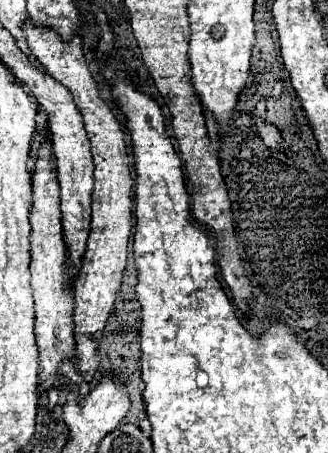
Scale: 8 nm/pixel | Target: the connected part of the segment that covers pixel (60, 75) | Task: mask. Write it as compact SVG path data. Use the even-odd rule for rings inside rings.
M28 17L22 21L22 31L26 35L28 47L32 55L46 67L46 71L58 79L74 97L74 103L78 111L84 117L84 127L88 133L88 139L92 143L92 157L94 157L94 193L92 193L92 227L88 237L88 247L82 257L82 267L76 279L74 287L74 337L76 337L76 353L78 353L78 369L84 381L90 381L94 373L98 371L100 357L96 351L96 345L102 337L102 329L108 321L108 315L112 311L116 293L122 283L122 271L126 267L128 257L128 239L132 229L132 177L130 177L130 163L124 143L124 133L112 115L110 107L104 105L102 97L98 95L96 81L92 79L88 65L82 55L82 41L78 35L70 41L58 39L58 33L54 29L40 29L34 25L34 21Z

